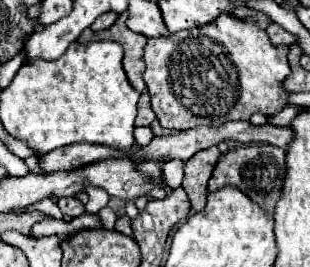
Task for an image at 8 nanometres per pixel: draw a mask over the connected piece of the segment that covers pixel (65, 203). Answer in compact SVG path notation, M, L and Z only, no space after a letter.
M59 198L57 204L59 204L61 212L63 212L65 216L69 216L69 218L77 218L77 216L81 216L81 214L85 212L83 204L81 204L77 198Z

